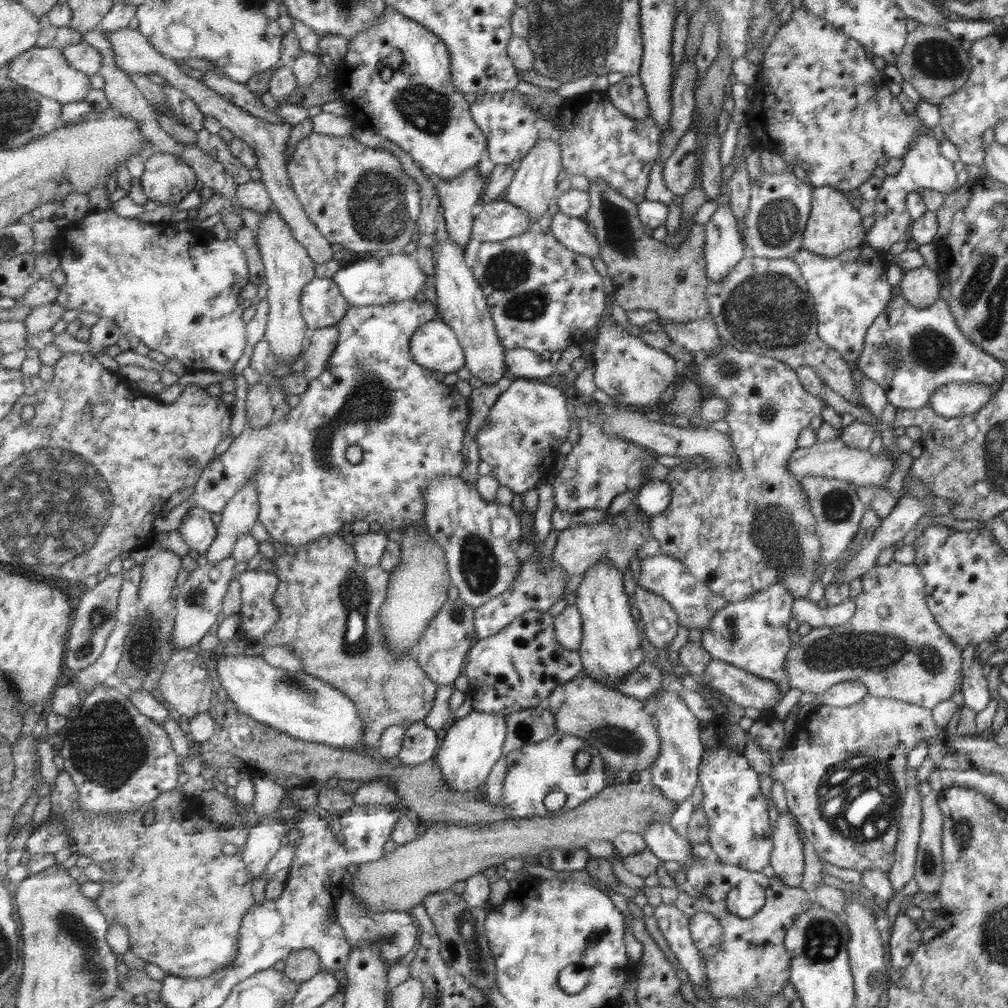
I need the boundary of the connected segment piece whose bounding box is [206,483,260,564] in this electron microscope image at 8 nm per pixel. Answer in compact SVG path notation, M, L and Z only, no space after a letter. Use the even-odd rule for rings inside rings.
M247 483L241 491L226 504L221 512L218 533L210 549L206 552L208 562L217 564L233 556L237 539L251 532L260 518L259 491L255 483Z

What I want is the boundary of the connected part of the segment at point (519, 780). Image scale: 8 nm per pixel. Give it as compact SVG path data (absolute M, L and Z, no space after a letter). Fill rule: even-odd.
M559 730L553 736L537 744L526 744L505 757L508 773L504 784L504 804L511 810L510 813L514 818L550 816L551 813L545 808L545 796L550 791L564 792L567 799L563 809L566 810L576 809L610 786L607 783L609 768L603 760L602 752L587 744L585 738L582 739ZM581 750L587 750L591 756L589 766L583 772L579 772L575 764L577 754Z

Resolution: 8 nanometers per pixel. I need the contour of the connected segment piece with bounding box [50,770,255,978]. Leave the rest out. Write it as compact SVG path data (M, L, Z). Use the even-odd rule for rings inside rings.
M65 770L59 773L56 780L55 788L50 794L52 800L51 817L60 816L62 823L66 824L76 838L76 847L80 854L91 858L92 863L97 864L103 870L103 878L100 881L102 891L95 899L99 910L107 917L107 922L112 924L122 924L131 934L130 944L131 951L143 961L156 964L166 974L180 976L183 978L203 978L213 975L214 972L221 971L223 967L234 963L236 956L239 955L238 948L241 947L241 930L242 922L246 912L255 905L253 899L253 879L250 872L246 869L246 861L243 861L242 850L247 848L248 836L250 835L249 824L246 821L247 813L242 813L241 818L234 822L234 825L228 822L219 822L205 818L201 812L201 796L205 792L201 792L199 796L186 796L180 789L167 790L161 792L152 803L147 807L143 807L134 813L123 813L122 815L94 815L84 811L80 807L79 791L76 787L73 777ZM147 810L154 812L154 820L147 820Z

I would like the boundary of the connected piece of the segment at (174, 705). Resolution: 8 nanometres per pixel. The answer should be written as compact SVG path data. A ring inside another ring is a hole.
M181 649L165 664L161 676L160 688L165 703L181 716L192 719L195 715L210 711L213 700L213 682L209 678L209 670L203 668L201 652Z

